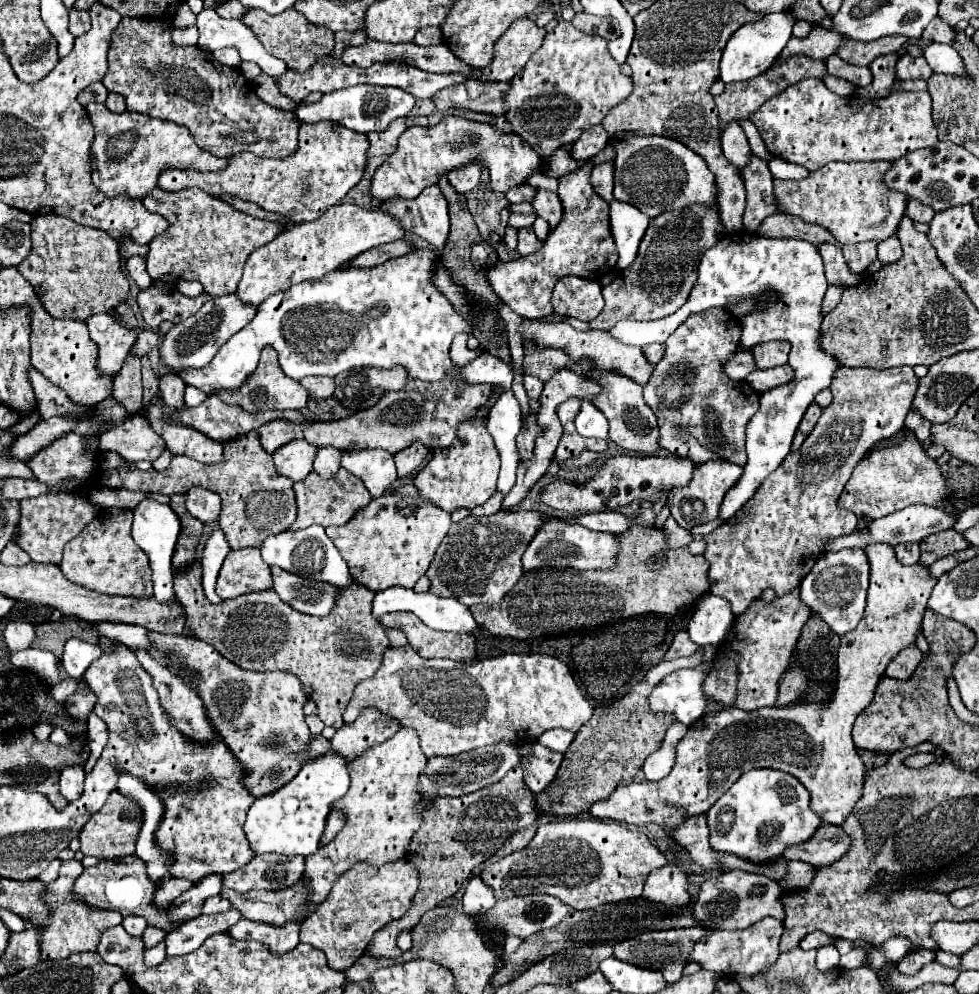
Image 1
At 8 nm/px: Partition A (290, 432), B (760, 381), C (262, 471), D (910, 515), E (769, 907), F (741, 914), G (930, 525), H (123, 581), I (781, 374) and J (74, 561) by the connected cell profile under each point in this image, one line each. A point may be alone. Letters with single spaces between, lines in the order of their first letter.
A
B I
C
D G
E F
H J

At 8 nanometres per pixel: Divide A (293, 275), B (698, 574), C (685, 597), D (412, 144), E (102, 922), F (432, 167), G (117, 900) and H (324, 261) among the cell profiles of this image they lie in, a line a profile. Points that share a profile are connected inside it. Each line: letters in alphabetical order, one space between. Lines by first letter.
A H
B C
D F
E
G

